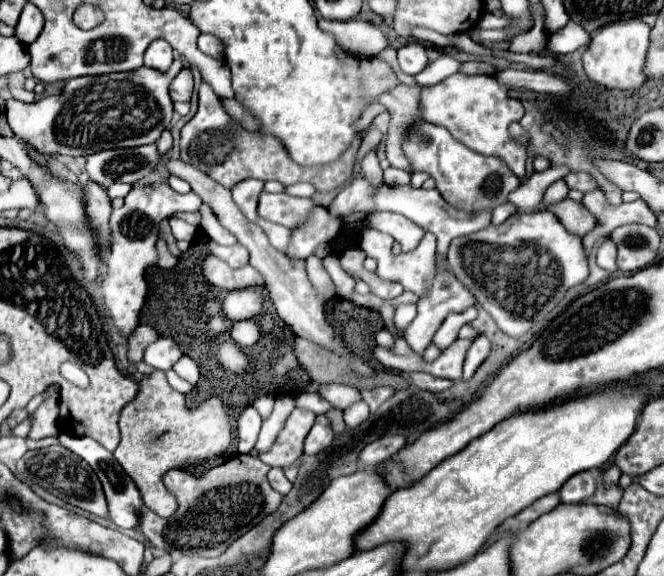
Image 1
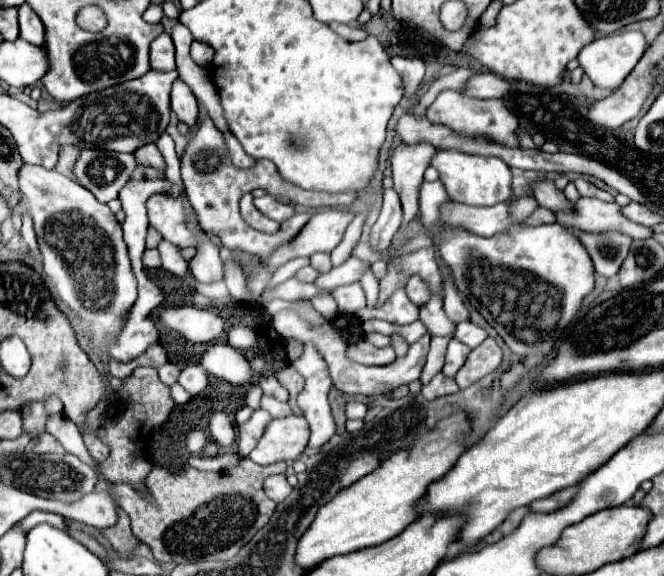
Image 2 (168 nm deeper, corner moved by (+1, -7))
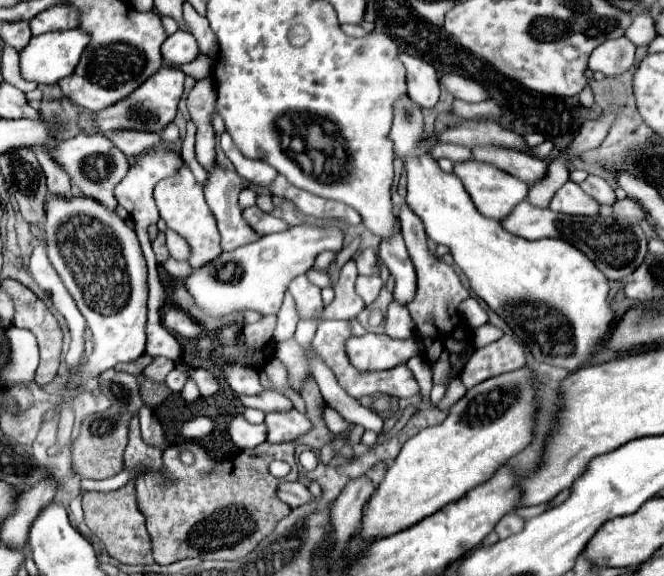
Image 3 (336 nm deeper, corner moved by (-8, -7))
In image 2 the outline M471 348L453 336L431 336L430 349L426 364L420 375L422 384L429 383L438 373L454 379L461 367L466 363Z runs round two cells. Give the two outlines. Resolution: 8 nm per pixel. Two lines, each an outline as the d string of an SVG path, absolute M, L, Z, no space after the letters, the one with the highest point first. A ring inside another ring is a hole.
M431 336L430 352L427 353L428 358L419 377L422 384L429 383L444 368L447 347L451 339L453 336Z
M455 338L451 339L447 347L446 360L441 373L447 378L454 379L458 371L466 363L470 350L471 348L465 343L461 343Z

